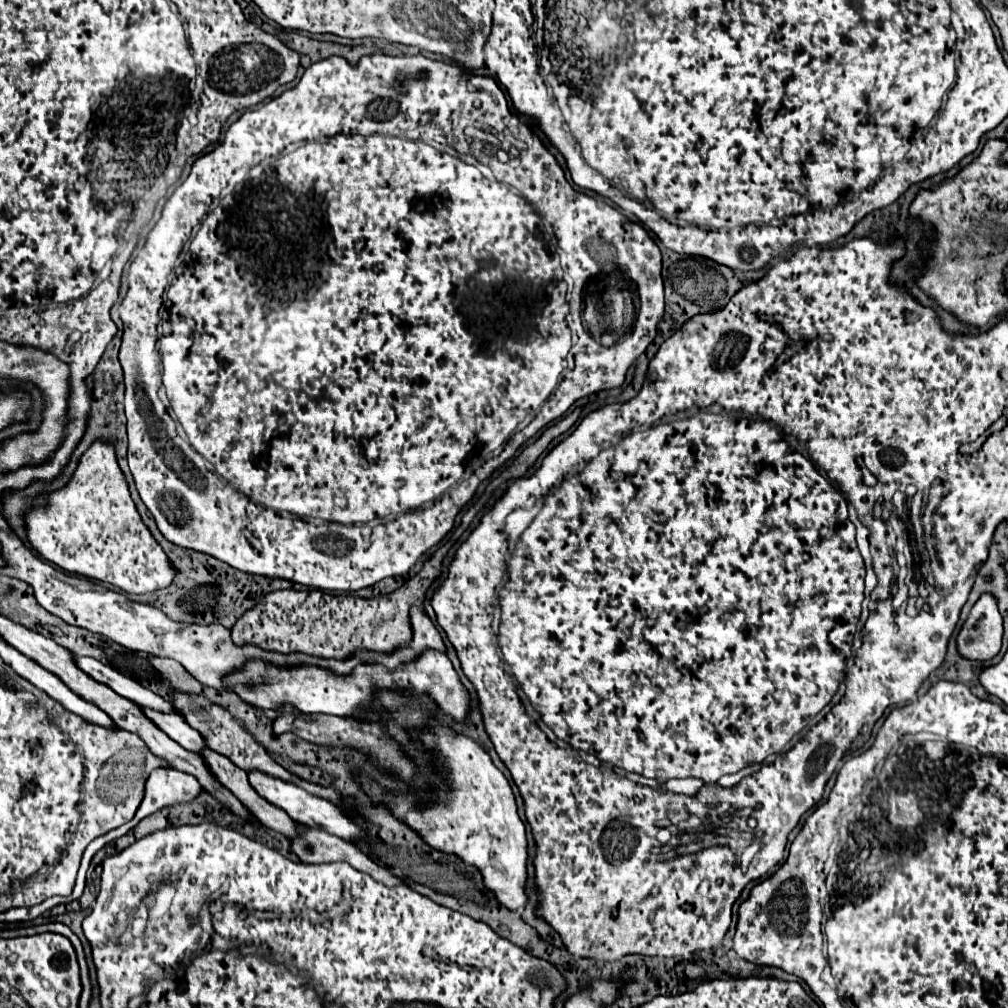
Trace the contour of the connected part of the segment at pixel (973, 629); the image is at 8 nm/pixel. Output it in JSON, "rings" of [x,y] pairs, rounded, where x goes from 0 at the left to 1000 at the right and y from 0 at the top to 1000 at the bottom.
{"rings":[[[978,588],[968,596],[948,632],[948,640],[954,652],[970,652],[970,656],[990,650],[994,642],[994,610],[984,590]]]}

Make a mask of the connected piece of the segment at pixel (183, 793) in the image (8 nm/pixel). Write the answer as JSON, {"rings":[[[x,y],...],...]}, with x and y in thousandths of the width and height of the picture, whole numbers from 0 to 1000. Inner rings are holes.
{"rings":[[[155,763],[145,775],[145,789],[139,799],[139,807],[133,809],[131,814],[137,816],[139,811],[147,811],[161,801],[190,795],[198,785],[200,779],[192,769],[175,763]]]}

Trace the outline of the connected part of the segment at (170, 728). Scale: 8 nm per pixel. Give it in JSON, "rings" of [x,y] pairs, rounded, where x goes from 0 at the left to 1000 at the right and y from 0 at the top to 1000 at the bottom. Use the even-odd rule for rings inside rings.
{"rings":[[[139,699],[139,703],[157,723],[161,723],[169,733],[173,733],[183,743],[196,747],[196,743],[202,739],[200,731],[196,731],[196,727],[192,727],[192,723],[188,723],[188,719],[185,719],[185,715],[181,711],[177,711],[175,707],[161,707],[161,705],[155,705],[149,701],[141,701],[141,699]]]}

